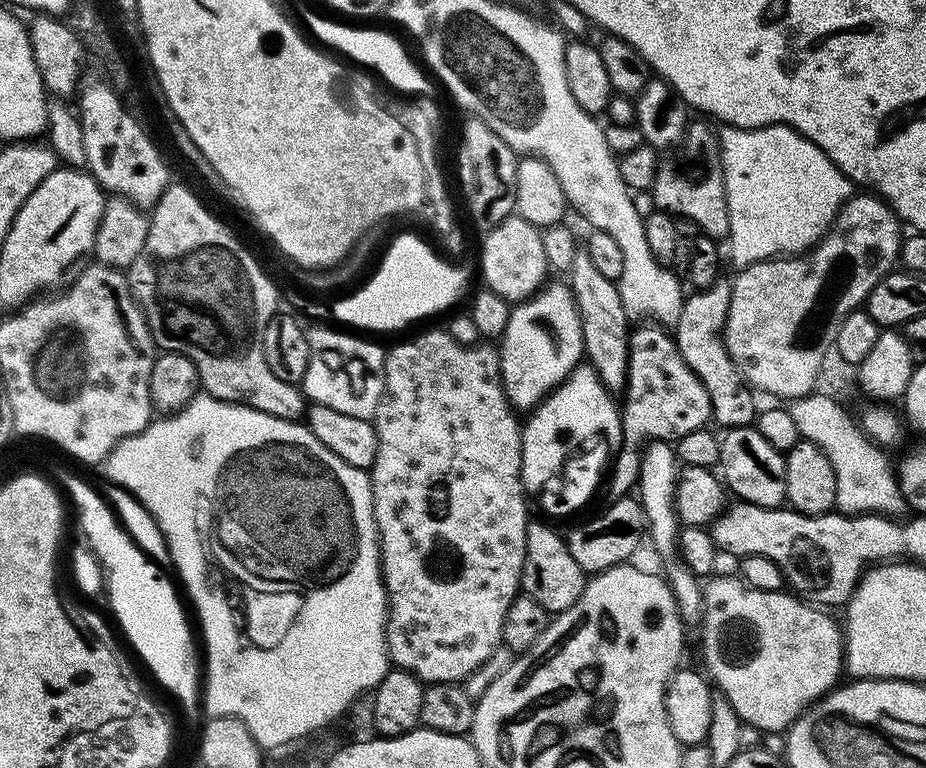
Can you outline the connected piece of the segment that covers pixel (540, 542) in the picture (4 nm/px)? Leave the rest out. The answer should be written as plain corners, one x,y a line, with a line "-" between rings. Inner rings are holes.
548,522
529,523
526,530
526,554
520,575
520,586
523,595
534,598
548,613
565,612
578,602
586,583
586,574
578,562
574,562
574,554
570,554
568,541
563,535
555,532

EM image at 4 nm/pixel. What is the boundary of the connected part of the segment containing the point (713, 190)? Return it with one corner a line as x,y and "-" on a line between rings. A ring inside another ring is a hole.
689,123
678,150
669,151
661,159
650,191
659,211
668,212
681,221
689,220
700,227
703,235
723,241
730,230
730,214
717,129
708,124

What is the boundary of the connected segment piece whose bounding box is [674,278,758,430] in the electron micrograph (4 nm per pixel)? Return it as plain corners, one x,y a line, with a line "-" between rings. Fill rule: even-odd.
724,278
715,280
708,288
693,291
685,299
682,314
674,326
678,350
682,358
686,358
686,366
690,366
690,370
698,374
702,386
706,386
706,394
710,394
712,420
720,423
724,430
747,428
758,415
757,397
730,358
728,346
724,342
724,327
728,321
731,297
731,283

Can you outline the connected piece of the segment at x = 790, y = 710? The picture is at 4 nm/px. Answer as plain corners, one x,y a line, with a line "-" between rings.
713,575
702,588
703,612
698,627
707,675
743,723
752,724
761,733
783,733
804,709
812,707
841,683
840,672
842,676
845,671
841,637
832,632
812,632
813,605
791,591
758,590
745,584
739,575
720,575

